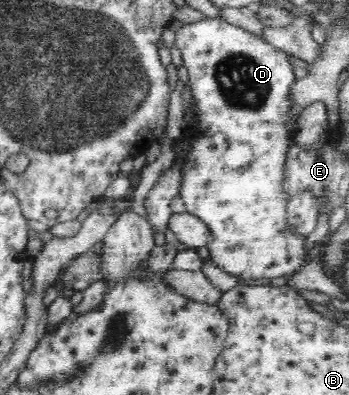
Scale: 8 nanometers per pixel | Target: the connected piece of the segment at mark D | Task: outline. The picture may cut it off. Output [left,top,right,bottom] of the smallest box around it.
[175,17,306,280]

